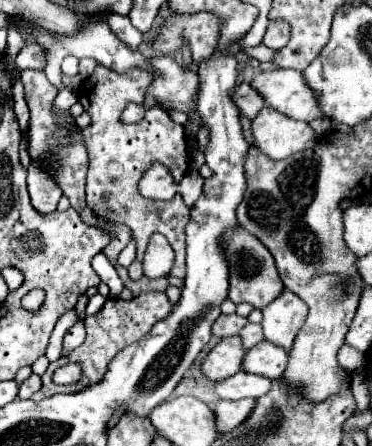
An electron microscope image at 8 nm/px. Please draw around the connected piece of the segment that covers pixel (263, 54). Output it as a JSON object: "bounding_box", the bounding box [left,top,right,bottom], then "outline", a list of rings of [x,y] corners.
{"bounding_box":[243,45,273,61],"outline":[[[263,45],[247,47],[247,49],[243,49],[243,53],[245,53],[247,57],[255,57],[255,59],[259,59],[259,61],[269,61],[269,59],[273,57],[273,49],[263,47]]]}

